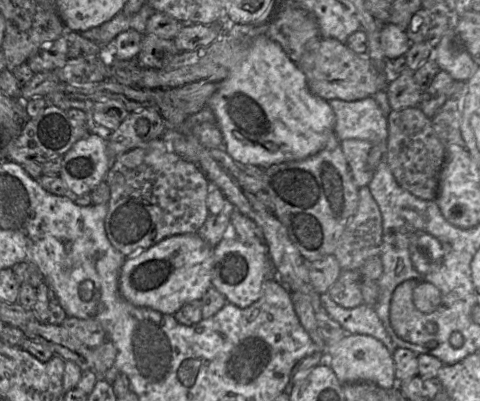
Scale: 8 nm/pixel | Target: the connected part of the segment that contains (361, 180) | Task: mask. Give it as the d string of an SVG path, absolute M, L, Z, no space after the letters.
M347 139L341 142L341 148L357 187L367 186L374 172L367 168L368 154L372 144L366 140Z

